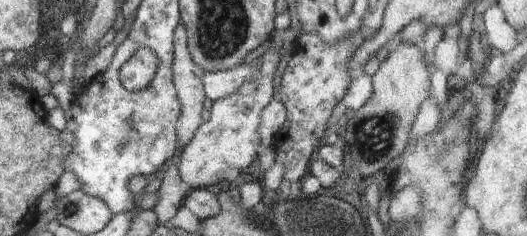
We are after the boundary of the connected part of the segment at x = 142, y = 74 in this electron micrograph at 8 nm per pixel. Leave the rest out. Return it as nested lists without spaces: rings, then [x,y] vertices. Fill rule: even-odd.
[[[141,48],[120,68],[121,84],[130,92],[143,90],[154,78],[156,68],[158,68],[156,56],[150,52],[150,48]]]

